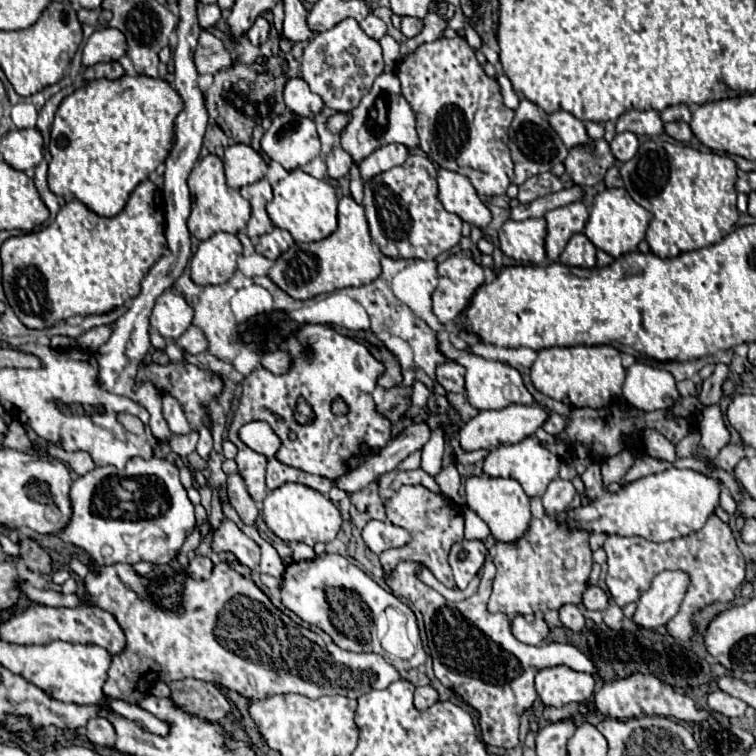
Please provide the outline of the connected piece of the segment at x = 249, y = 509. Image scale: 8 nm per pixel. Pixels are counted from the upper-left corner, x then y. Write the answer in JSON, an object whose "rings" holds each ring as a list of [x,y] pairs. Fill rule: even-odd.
{"rings":[[[238,474],[228,476],[228,498],[230,498],[230,504],[234,506],[234,510],[240,514],[242,522],[254,524],[254,520],[258,516],[258,508],[254,506],[250,494],[246,492],[244,480]]]}

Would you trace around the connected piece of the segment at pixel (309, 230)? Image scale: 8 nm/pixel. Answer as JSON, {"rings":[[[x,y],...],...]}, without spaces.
{"rings":[[[292,170],[284,180],[274,186],[274,198],[268,202],[266,210],[274,226],[284,228],[292,234],[294,242],[314,242],[330,236],[336,230],[336,192],[332,184],[312,178],[302,170]]]}

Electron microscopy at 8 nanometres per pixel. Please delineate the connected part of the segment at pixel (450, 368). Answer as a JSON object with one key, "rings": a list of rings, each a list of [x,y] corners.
{"rings":[[[444,362],[436,370],[438,384],[444,386],[446,392],[464,392],[464,368],[456,362]]]}

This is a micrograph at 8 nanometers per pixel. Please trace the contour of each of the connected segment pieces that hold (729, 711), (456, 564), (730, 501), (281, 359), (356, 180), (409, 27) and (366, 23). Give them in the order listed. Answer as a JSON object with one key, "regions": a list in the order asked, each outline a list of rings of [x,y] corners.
{"regions":[[[[714,690],[714,692],[708,696],[708,706],[710,706],[710,710],[720,712],[720,714],[730,716],[730,718],[742,716],[742,714],[746,712],[746,708],[748,708],[742,700],[734,698],[734,696],[730,696],[730,694],[722,692],[722,690]]],[[[462,540],[450,550],[450,566],[454,572],[454,580],[460,590],[468,586],[468,582],[478,574],[486,558],[486,546],[478,540]]],[[[724,489],[720,493],[720,506],[729,514],[735,515],[737,513],[737,506],[734,498],[732,497],[729,490]]],[[[276,350],[276,352],[266,352],[266,354],[262,354],[260,364],[262,364],[266,370],[270,370],[272,374],[284,374],[284,372],[288,370],[288,366],[290,366],[290,358],[288,358],[286,352]]],[[[354,166],[350,170],[350,192],[352,192],[352,198],[362,204],[362,178],[360,178],[360,172],[358,172],[358,166]]],[[[402,18],[402,34],[406,36],[406,38],[412,38],[412,36],[416,36],[420,30],[422,30],[422,20],[420,18]]],[[[368,14],[368,16],[360,22],[360,28],[362,28],[370,38],[374,38],[374,40],[380,40],[380,38],[386,34],[386,24],[384,24],[378,16],[374,16],[374,14]]]]}

